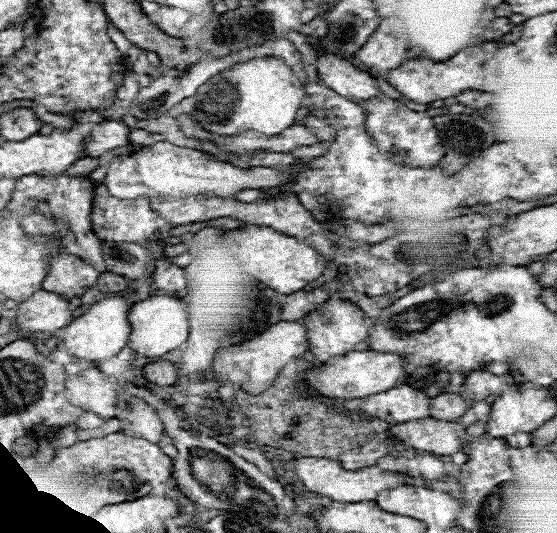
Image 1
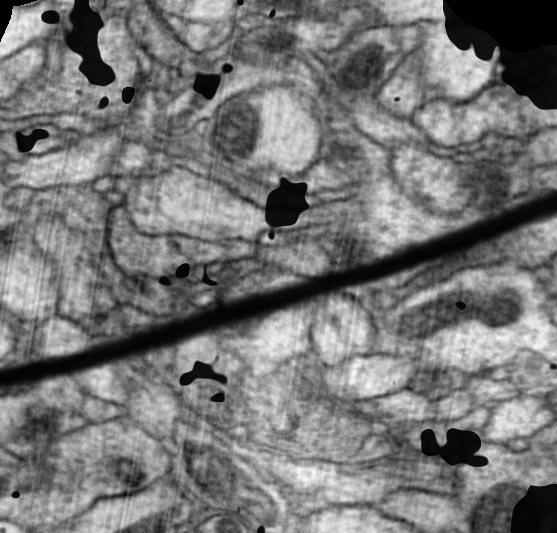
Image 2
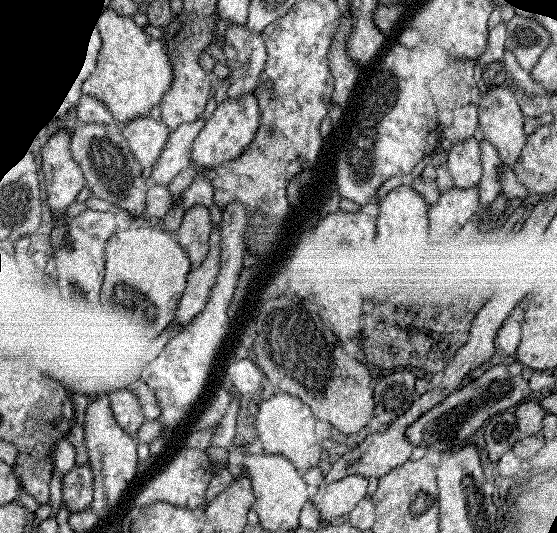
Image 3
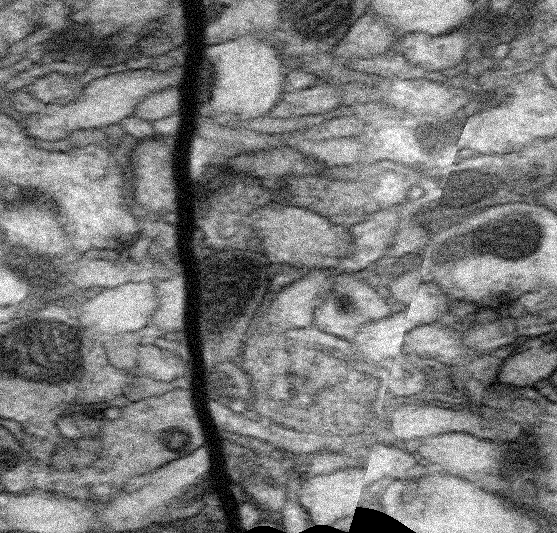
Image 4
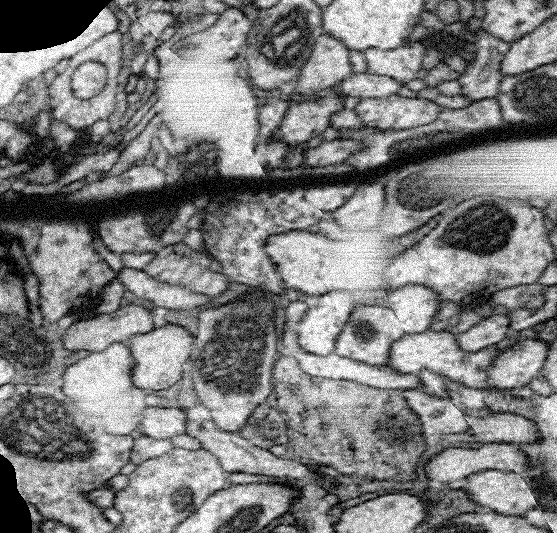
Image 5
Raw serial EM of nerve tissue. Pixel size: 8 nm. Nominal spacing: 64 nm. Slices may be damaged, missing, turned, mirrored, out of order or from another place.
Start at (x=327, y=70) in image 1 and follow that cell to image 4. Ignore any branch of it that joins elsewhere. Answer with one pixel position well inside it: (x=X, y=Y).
(x=393, y=65)

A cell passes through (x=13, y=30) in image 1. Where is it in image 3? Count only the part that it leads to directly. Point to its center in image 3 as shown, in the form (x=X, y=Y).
(x=1, y=486)

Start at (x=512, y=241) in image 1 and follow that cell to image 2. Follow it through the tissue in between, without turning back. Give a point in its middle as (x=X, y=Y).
(x=538, y=231)

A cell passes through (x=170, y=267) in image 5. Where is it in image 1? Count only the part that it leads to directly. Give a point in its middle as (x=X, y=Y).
(x=131, y=260)

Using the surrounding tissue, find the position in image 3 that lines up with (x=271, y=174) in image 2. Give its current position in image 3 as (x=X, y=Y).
(x=176, y=286)

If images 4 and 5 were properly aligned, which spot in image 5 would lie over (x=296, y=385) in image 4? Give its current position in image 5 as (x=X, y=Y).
(x=327, y=419)

